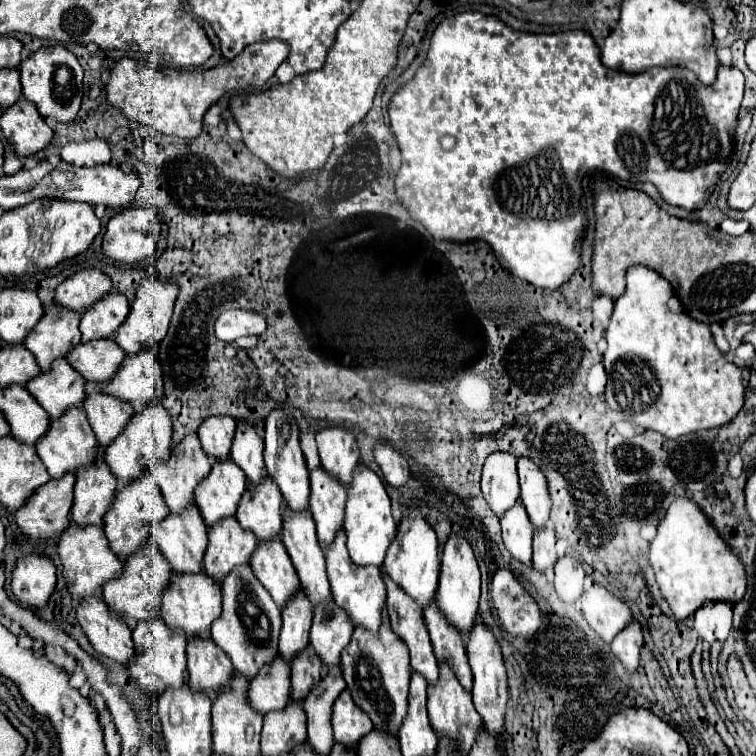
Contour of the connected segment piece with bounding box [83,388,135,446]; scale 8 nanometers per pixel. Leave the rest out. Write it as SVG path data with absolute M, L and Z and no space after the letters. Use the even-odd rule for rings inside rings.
M103 388L87 392L83 408L87 412L87 420L95 432L97 442L101 442L103 446L109 446L111 440L115 440L115 436L123 432L123 424L127 424L127 420L135 412L131 404L119 400L117 396L105 394Z

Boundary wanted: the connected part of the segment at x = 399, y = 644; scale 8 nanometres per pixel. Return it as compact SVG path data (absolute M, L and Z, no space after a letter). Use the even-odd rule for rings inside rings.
M385 608L377 632L371 632L363 626L355 628L349 646L341 652L341 664L343 664L343 678L357 706L363 712L367 712L367 716L373 720L377 730L389 730L391 734L397 734L407 714L411 666L407 656L407 644L403 644L403 640L399 640L399 636L391 630Z

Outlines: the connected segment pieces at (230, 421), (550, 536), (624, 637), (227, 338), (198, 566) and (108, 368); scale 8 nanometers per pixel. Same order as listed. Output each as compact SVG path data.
M207 416L207 420L203 420L197 434L209 458L223 460L229 456L235 424L237 422L231 416Z
M545 526L539 528L533 536L533 566L537 570L545 570L555 564L557 552L555 552L555 528Z
M635 618L611 642L613 654L625 664L629 672L633 672L639 666L641 646L643 646L643 628Z
M227 310L215 322L215 334L223 342L235 342L237 338L247 334L261 336L265 330L267 330L267 320L263 312Z
M193 504L191 508L185 508L179 514L169 514L161 522L153 524L153 534L157 538L157 544L161 552L167 556L171 568L179 574L191 574L203 570L203 556L207 548L207 526L203 524L199 508Z
M89 340L73 346L67 354L71 366L87 382L105 382L115 376L125 352L115 344L115 340Z

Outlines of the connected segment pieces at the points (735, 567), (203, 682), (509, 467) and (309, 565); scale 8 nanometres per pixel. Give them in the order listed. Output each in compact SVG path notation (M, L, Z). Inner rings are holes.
M677 498L669 506L659 532L651 542L649 560L657 576L663 598L669 602L677 620L685 620L707 600L739 602L747 590L747 574L739 556L725 544L699 504L689 498Z
M191 636L187 640L187 672L193 690L217 694L227 688L233 664L227 658L227 652L223 652L211 638Z
M493 452L487 456L481 474L481 490L489 508L503 516L519 498L519 476L515 468L517 458L509 452Z
M285 506L283 510L283 528L281 528L281 540L291 556L291 562L297 570L297 576L301 580L301 588L307 592L309 600L313 602L313 606L331 600L331 588L327 582L327 572L325 572L325 556L323 556L323 548L319 546L317 540L317 532L315 532L315 522L311 512L303 510L303 512L295 512L291 508Z

